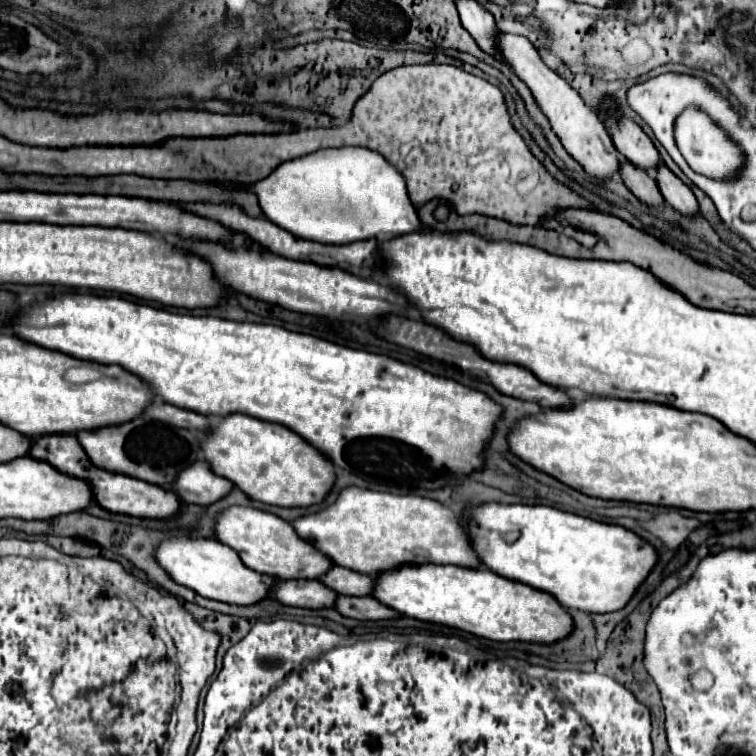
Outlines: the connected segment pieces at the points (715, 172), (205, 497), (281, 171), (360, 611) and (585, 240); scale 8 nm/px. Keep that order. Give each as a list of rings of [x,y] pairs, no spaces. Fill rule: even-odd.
[[[694,107],[686,109],[686,113],[682,113],[682,117],[678,117],[674,137],[676,137],[678,149],[684,155],[684,159],[688,161],[688,165],[696,173],[702,173],[706,177],[716,177],[716,179],[730,177],[730,173],[734,173],[734,169],[738,169],[744,161],[742,153],[738,151],[738,145],[734,145],[734,141],[710,117],[706,117],[706,113],[698,111]]]
[[[196,461],[194,465],[182,469],[170,483],[170,489],[184,501],[194,505],[208,505],[224,497],[232,483],[210,471],[206,461]]]
[[[340,147],[340,149],[320,149],[306,157],[298,157],[282,163],[274,173],[254,185],[242,185],[256,193],[262,213],[274,221],[278,227],[294,233],[296,237],[344,245],[362,239],[376,239],[380,235],[406,235],[422,227],[416,209],[406,193],[404,177],[376,151],[364,147]]]
[[[338,595],[338,603],[334,603],[334,609],[342,613],[344,617],[360,619],[360,621],[378,621],[378,619],[392,619],[398,617],[394,609],[388,609],[386,605],[378,603],[374,597],[350,597],[350,595]]]
[[[564,229],[570,237],[574,237],[574,239],[578,239],[582,245],[586,245],[586,247],[590,247],[590,245],[594,245],[596,241],[598,241],[598,237],[596,235],[592,235],[592,233],[584,233],[584,231],[576,231],[576,229]]]

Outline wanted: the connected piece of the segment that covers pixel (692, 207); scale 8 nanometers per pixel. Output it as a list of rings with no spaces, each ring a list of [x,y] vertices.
[[[660,163],[660,167],[658,167],[656,183],[658,183],[660,193],[666,199],[666,203],[670,203],[678,213],[682,213],[690,219],[700,213],[700,207],[698,207],[698,201],[696,201],[692,189],[688,185],[684,185],[664,163]]]

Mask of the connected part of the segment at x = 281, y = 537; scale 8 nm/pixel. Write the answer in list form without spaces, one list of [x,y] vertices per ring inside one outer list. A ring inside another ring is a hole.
[[[232,505],[220,511],[214,517],[214,531],[216,539],[228,547],[232,547],[242,563],[258,573],[278,577],[278,579],[318,579],[326,569],[332,567],[332,561],[314,549],[308,541],[300,539],[288,521],[254,509],[254,507],[240,507]]]

